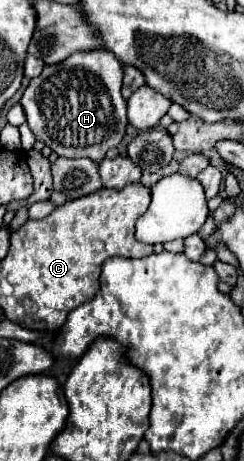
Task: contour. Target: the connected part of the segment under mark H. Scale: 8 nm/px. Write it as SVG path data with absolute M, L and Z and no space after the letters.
M90 50L90 52L76 52L60 64L44 66L42 74L32 78L28 88L22 94L20 104L26 112L26 122L36 136L36 140L44 142L52 148L58 156L64 158L90 158L100 162L110 148L116 148L126 132L128 118L126 118L126 100L120 94L122 88L122 64L114 58L110 50Z

